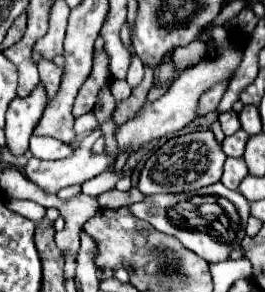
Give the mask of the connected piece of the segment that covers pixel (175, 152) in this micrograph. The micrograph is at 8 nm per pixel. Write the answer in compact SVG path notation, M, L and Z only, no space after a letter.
M210 130L170 138L156 154L152 154L146 160L146 164L144 164L142 172L140 172L138 190L144 196L162 194L162 192L166 192L166 194L194 192L198 188L210 186L210 184L220 180L224 160L226 160L226 154L218 146L218 142L214 140L214 134Z

